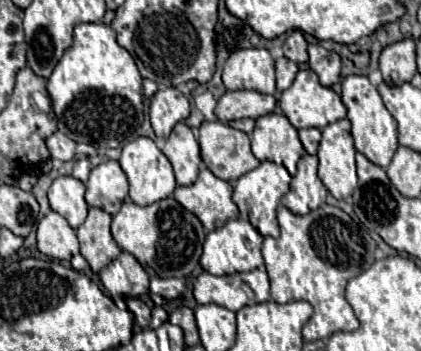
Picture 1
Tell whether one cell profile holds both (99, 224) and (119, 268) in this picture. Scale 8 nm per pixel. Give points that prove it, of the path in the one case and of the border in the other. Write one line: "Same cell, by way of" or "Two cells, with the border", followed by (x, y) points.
Two cells, with the border (99, 274), (104, 267), (107, 267), (114, 259), (117, 259), (122, 251)

